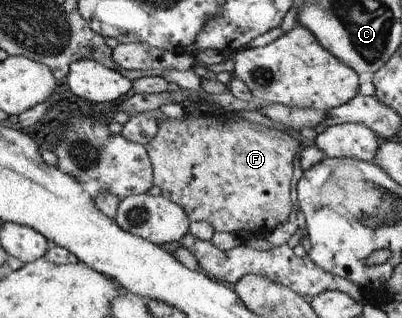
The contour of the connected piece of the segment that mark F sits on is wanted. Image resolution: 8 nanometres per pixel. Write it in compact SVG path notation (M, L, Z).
M186 111L180 119L168 118L157 125L156 135L145 145L152 168L153 185L160 188L161 196L169 199L184 210L190 222L207 221L214 232L233 233L236 237L246 240L250 235L267 235L274 228L286 221L290 213L290 177L292 177L292 159L301 149L298 140L286 131L267 127L259 122L249 120L231 120L224 115L210 114L202 118L192 118Z

